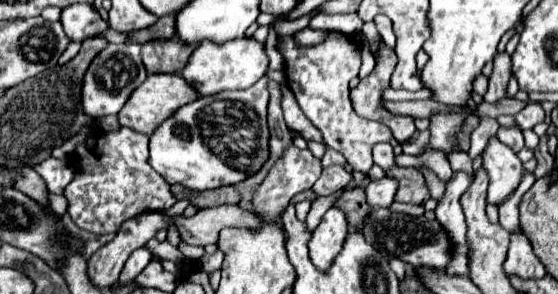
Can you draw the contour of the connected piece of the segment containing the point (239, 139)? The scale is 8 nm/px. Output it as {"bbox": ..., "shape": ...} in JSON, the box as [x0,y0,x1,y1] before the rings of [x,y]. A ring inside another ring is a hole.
{"bbox":[149,70,287,189],"shape":[[[268,70],[259,83],[245,91],[223,91],[209,97],[199,97],[165,119],[149,143],[149,165],[167,181],[181,183],[189,189],[215,189],[233,185],[257,173],[267,161],[267,81],[287,83],[285,70]],[[227,107],[241,107],[241,119],[227,113]]]}

